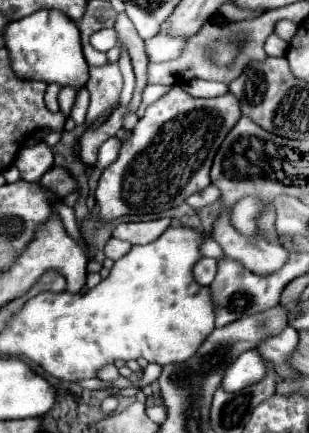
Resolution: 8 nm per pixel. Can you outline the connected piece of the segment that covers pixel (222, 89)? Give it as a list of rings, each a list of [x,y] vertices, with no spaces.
[[[192,79],[190,83],[184,83],[184,89],[194,97],[220,97],[228,93],[228,85],[204,79]]]

